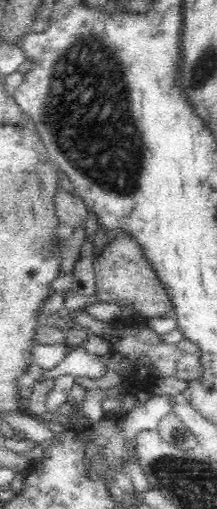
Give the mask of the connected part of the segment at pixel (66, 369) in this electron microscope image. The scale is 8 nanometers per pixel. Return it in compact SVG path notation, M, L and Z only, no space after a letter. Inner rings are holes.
M74 347L71 349L71 353L66 355L63 362L53 369L45 370L40 379L55 379L60 375L99 379L108 370L107 366L101 361L100 356L91 354L85 351L85 349Z

